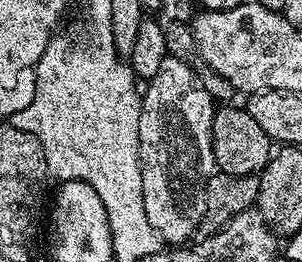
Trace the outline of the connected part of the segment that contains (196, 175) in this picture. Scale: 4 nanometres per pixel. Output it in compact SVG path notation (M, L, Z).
M166 55L164 61L160 61L160 69L162 71L155 79L145 84L142 95L138 160L142 166L144 213L148 213L148 225L160 233L163 241L170 245L182 245L197 232L200 221L206 216L206 181L216 171L212 153L216 101L206 92L191 64Z

